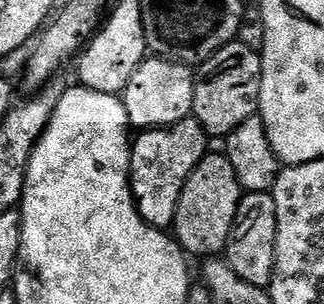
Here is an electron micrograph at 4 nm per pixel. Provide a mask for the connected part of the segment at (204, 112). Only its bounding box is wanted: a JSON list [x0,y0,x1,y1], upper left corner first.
[192,40,262,138]

